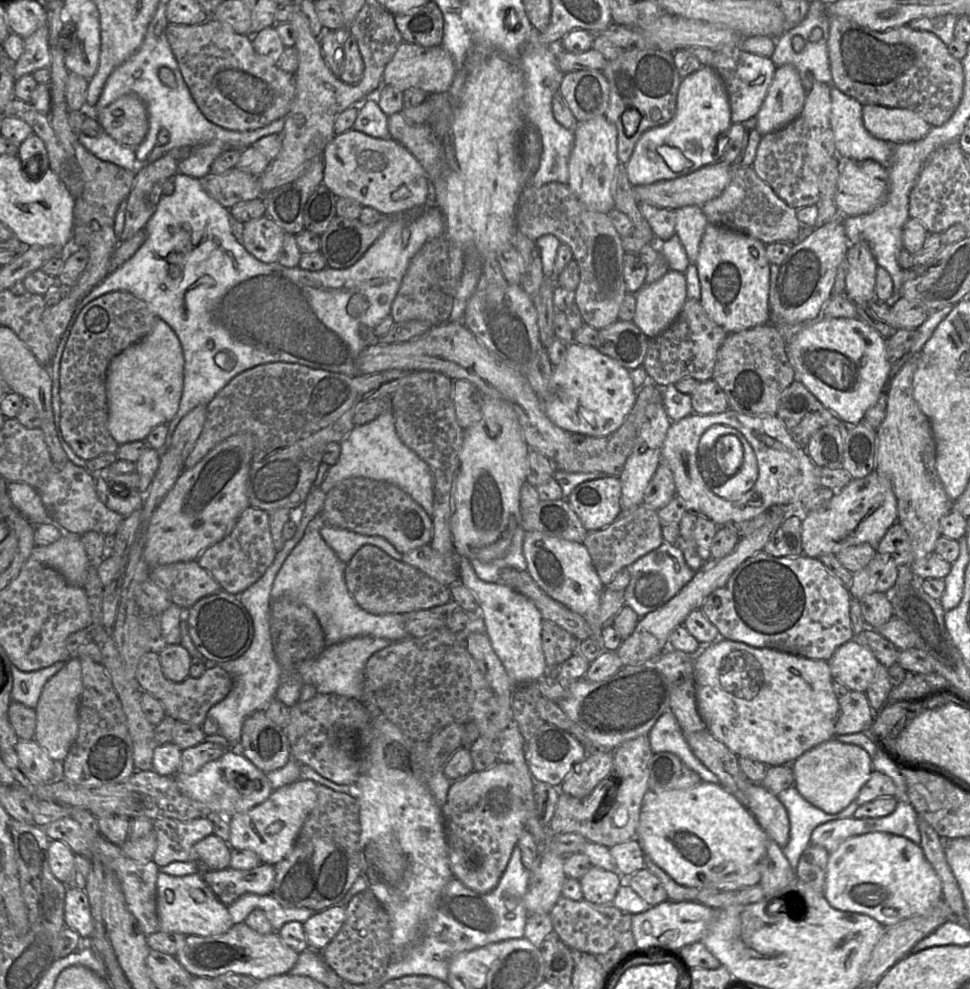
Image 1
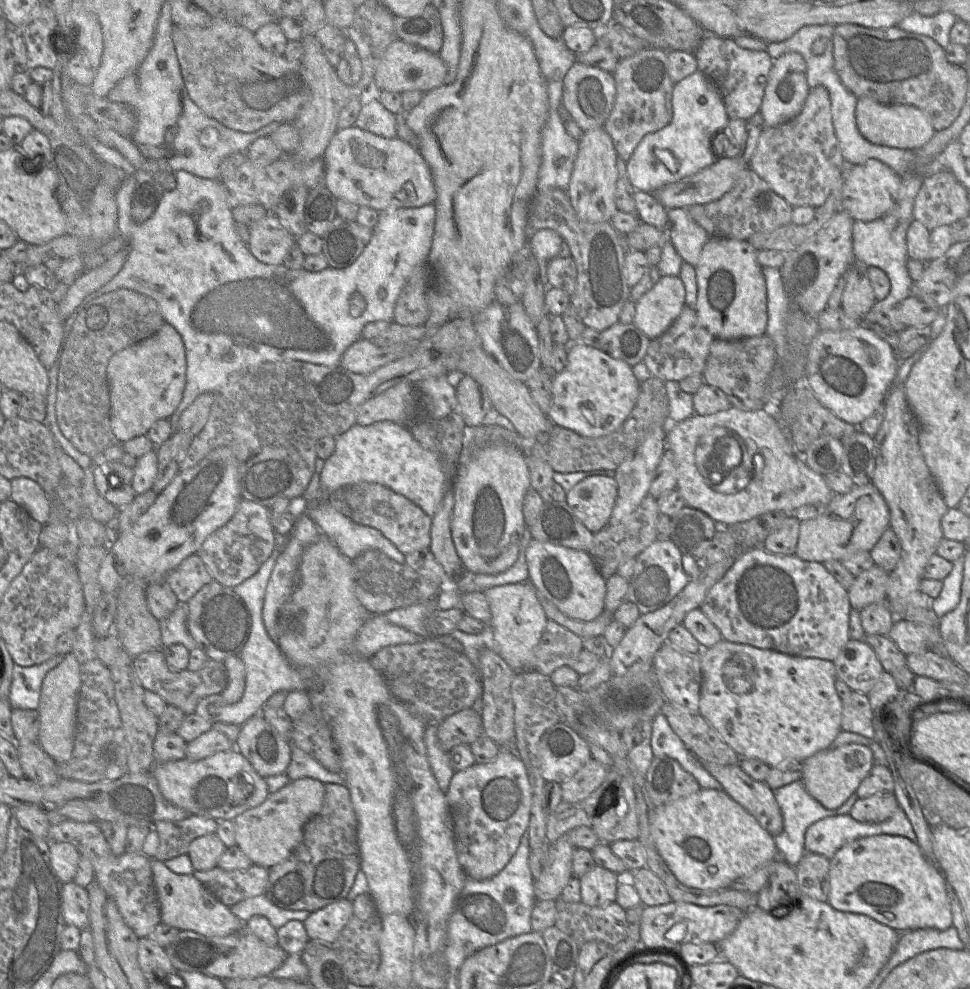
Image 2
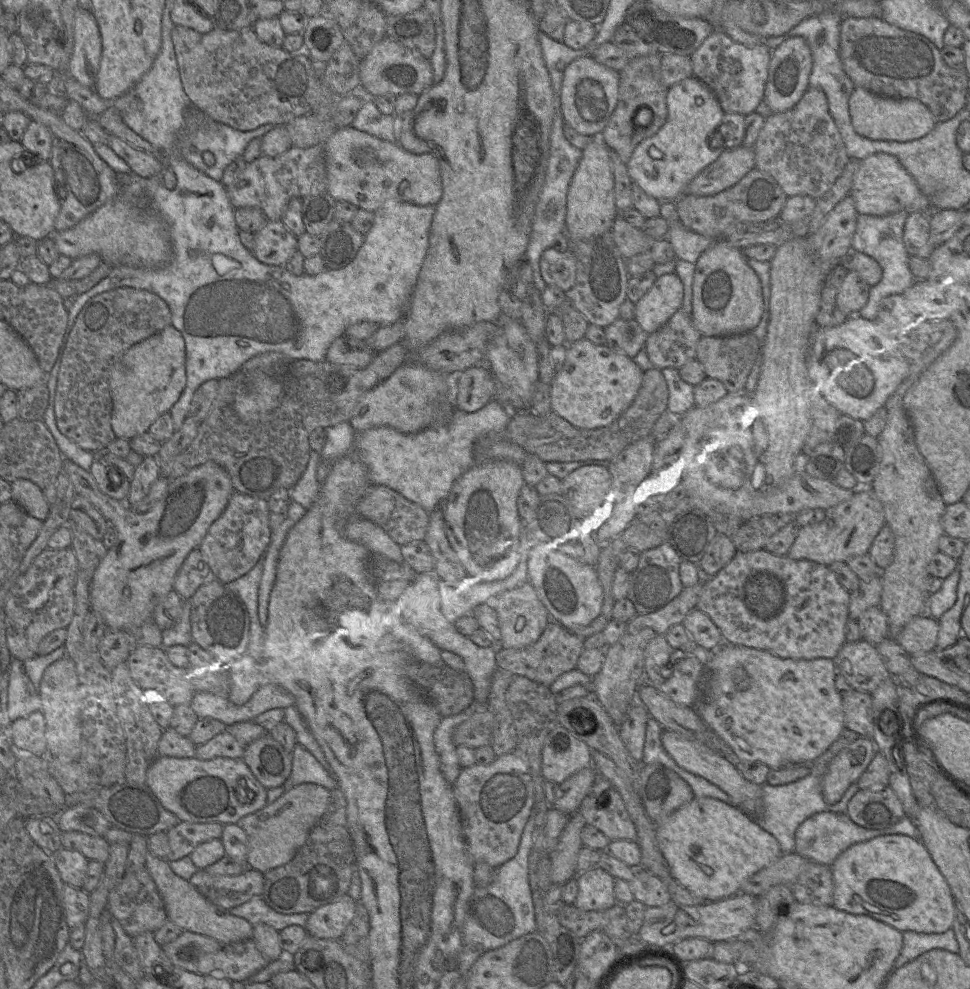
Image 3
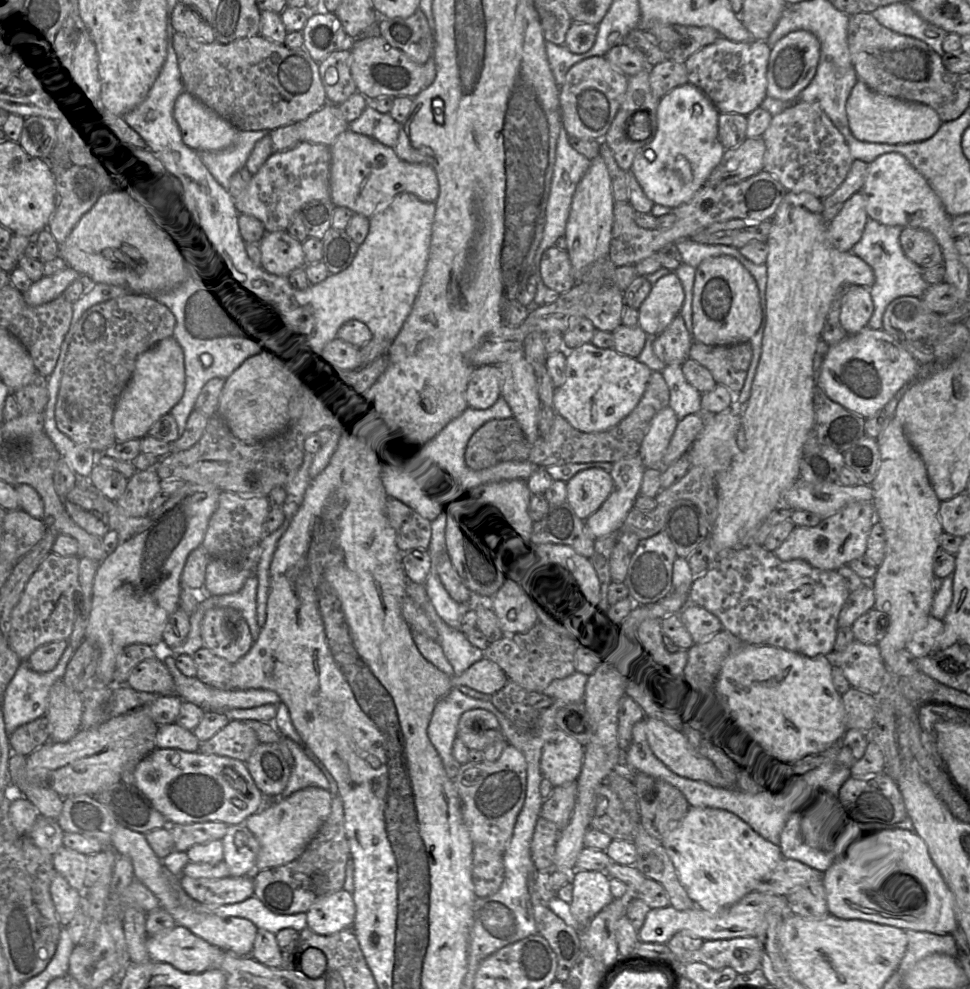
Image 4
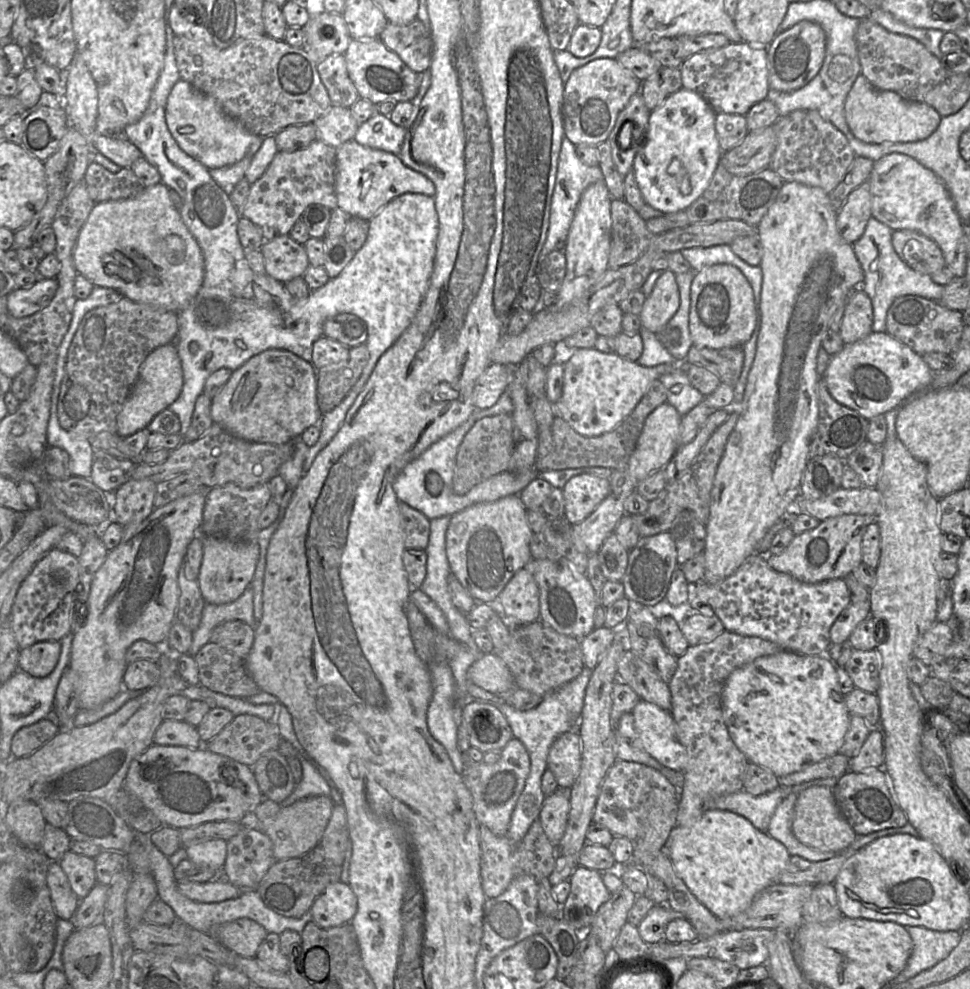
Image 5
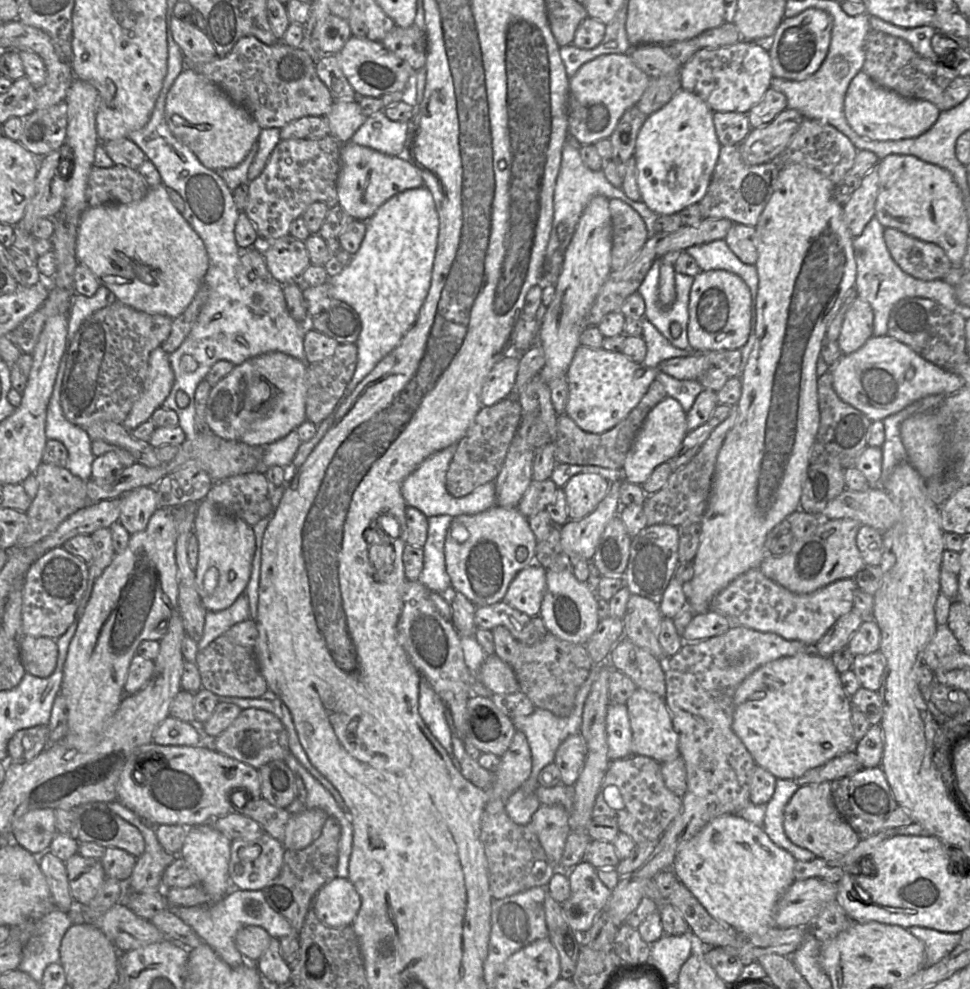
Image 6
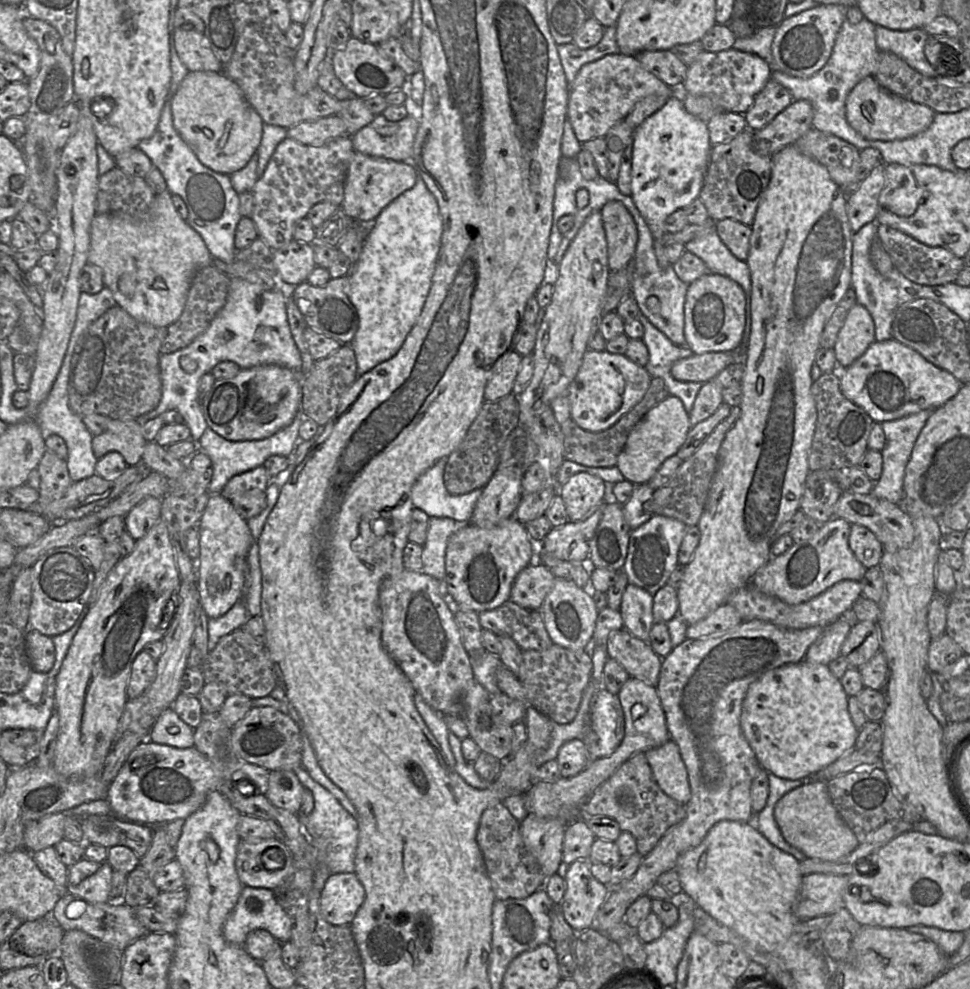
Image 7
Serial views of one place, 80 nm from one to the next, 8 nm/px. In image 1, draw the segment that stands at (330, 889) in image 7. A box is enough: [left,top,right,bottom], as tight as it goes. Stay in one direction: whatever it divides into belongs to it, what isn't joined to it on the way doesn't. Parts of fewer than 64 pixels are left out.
[303,904,346,951]

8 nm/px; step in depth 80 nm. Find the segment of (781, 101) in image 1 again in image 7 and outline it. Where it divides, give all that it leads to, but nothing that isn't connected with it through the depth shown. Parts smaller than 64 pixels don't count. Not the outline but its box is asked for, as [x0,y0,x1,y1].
[772,4,847,77]

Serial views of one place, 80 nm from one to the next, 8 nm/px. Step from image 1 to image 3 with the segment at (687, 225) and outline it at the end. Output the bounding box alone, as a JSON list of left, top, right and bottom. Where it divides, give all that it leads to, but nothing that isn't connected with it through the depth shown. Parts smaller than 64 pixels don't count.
[660,201,717,264]

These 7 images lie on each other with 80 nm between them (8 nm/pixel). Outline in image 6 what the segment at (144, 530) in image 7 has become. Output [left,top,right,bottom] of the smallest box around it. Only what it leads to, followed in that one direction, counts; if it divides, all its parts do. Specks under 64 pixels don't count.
[119,486,159,534]

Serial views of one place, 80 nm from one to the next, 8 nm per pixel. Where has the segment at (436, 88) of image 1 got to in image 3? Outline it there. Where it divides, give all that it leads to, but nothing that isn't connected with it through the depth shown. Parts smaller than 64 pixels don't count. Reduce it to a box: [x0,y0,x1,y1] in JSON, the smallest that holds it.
[360,37,433,97]

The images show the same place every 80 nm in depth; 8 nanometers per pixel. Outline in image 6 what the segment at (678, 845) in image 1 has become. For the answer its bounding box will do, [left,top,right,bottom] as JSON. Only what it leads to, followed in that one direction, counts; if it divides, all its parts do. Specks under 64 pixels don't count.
[671,814,796,934]

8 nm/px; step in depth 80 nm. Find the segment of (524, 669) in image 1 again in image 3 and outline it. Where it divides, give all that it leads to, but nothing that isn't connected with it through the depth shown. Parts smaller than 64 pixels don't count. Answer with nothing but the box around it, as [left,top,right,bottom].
[491,580,549,647]

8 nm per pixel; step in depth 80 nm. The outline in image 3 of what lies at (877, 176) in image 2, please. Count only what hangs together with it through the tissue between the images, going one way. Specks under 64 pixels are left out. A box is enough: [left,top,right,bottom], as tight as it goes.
[850,154,930,216]

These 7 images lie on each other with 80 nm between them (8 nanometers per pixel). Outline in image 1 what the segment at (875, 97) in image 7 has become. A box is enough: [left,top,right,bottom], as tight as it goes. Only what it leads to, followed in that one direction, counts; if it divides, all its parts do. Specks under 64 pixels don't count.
[862,105,932,144]

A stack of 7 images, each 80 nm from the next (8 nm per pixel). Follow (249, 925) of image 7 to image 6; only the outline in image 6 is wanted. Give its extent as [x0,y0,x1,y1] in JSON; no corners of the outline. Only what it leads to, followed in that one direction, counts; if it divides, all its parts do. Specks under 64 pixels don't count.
[169,888,296,967]

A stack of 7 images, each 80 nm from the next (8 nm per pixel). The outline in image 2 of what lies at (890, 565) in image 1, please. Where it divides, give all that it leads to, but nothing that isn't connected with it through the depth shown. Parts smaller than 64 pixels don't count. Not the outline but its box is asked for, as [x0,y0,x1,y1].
[848,564,889,611]

